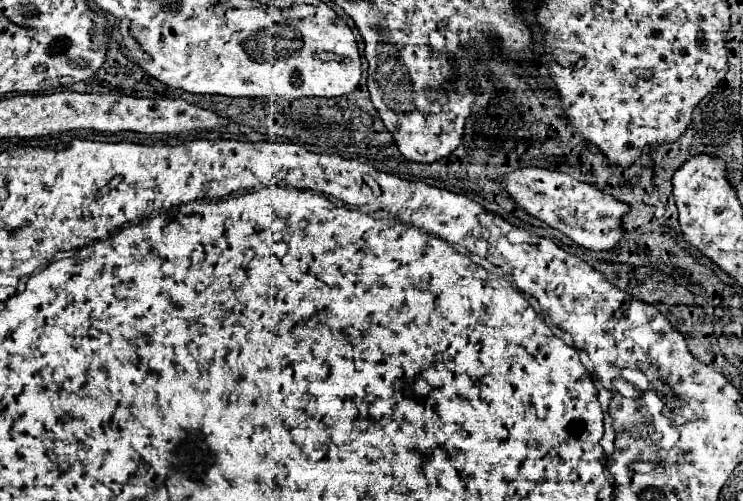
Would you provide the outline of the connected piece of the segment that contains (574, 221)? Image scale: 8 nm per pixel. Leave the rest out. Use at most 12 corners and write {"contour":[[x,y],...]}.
{"contour":[[548,168],[496,184],[590,250],[620,240],[624,202]]}

